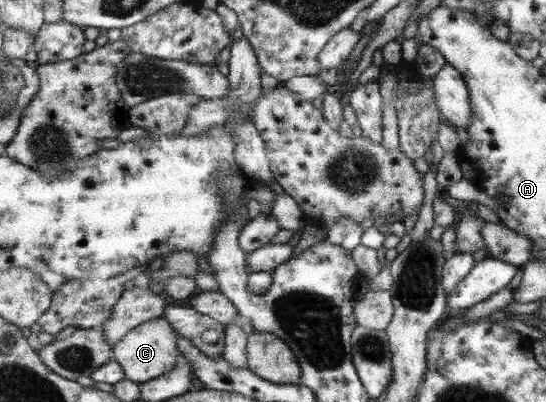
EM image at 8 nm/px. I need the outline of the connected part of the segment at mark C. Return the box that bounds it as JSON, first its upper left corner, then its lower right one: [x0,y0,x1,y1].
[113,317,179,383]

